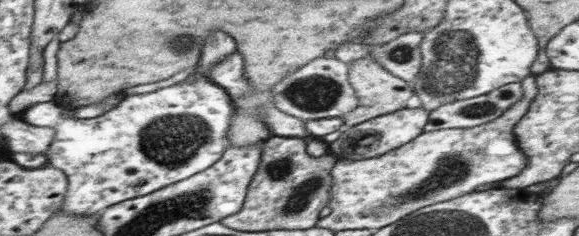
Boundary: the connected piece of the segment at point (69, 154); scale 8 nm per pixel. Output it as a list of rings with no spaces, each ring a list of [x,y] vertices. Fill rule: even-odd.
[[[211,32],[200,64],[183,83],[146,94],[134,94],[131,91],[117,108],[97,118],[81,119],[77,116],[67,118],[63,115],[65,106],[55,101],[36,104],[26,111],[23,118],[34,127],[57,128],[57,138],[47,151],[50,164],[69,175],[68,196],[64,206],[59,210],[67,211],[69,215],[99,217],[109,207],[154,194],[153,192],[199,175],[219,163],[225,153],[233,147],[229,130],[236,118],[237,107],[235,92],[230,92],[213,79],[212,72],[237,52],[237,42],[231,34]]]

